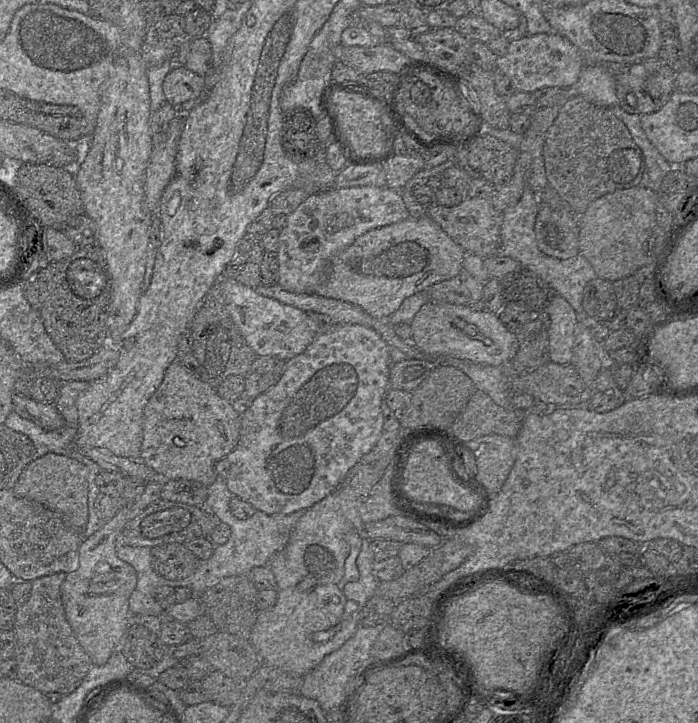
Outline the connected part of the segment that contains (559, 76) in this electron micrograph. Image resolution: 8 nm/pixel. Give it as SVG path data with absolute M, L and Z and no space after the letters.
M554 32L510 40L506 55L497 58L496 69L508 77L515 91L533 93L541 88L574 88L585 64L577 48Z

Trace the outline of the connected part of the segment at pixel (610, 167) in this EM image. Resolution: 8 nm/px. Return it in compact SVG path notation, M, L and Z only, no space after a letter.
M579 95L572 96L560 107L555 121L548 129L542 156L548 186L567 202L569 209L578 217L597 198L616 190L640 186L644 172L644 157L640 148L611 108L598 106Z

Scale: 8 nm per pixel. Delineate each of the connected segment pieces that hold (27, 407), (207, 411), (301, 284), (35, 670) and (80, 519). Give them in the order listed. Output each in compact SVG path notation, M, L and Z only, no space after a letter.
M13 393L12 411L44 430L62 428L65 421L54 403L41 403L31 397Z
M175 361L166 369L162 383L144 408L143 442L139 460L158 473L163 481L189 480L209 487L217 479L216 463L236 447L240 428L241 414L233 408L232 403L222 399L216 388Z
M386 186L331 188L309 196L287 215L286 226L280 231L277 284L289 292L313 294L337 253L366 232L409 217L402 192Z
M59 572L33 580L30 597L17 607L15 617L17 670L14 678L42 693L72 693L93 666L65 615L61 598L61 584L65 577L66 573Z
M47 453L30 462L12 489L15 496L42 504L58 513L66 524L83 534L88 521L88 469L76 459Z

